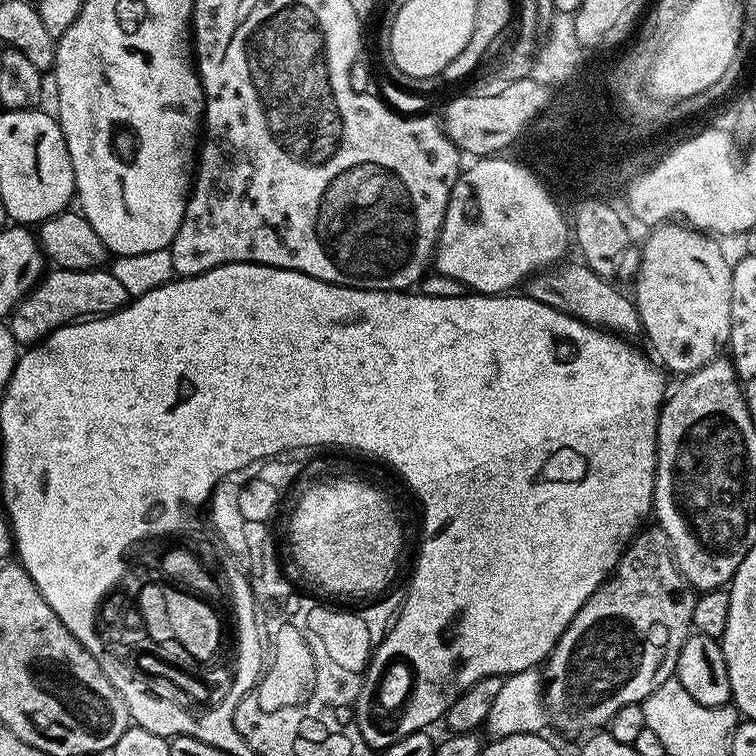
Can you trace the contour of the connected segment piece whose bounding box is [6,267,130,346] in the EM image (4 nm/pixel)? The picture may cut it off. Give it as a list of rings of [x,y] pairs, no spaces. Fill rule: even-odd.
[[[53,267],[51,271],[41,275],[35,286],[16,303],[16,307],[7,317],[8,329],[16,339],[17,345],[38,344],[64,324],[75,324],[78,320],[107,316],[109,312],[117,312],[130,299],[122,282],[118,282],[118,278],[114,278],[112,271],[105,270],[103,267],[90,270],[66,270]]]

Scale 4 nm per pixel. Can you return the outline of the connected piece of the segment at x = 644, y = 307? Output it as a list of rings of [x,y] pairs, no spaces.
[[[678,222],[657,225],[643,241],[632,299],[641,331],[669,373],[683,376],[694,372],[727,345],[733,276],[732,264],[719,244],[715,237]]]

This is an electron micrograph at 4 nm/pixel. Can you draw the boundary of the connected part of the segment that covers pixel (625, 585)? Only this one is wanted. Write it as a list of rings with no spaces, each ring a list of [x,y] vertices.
[[[658,526],[651,527],[645,527],[632,537],[631,544],[620,555],[620,561],[616,563],[616,569],[613,570],[612,575],[601,584],[597,592],[590,594],[590,598],[584,603],[582,610],[578,610],[578,614],[574,614],[570,626],[566,626],[562,638],[554,646],[554,650],[543,665],[543,701],[547,709],[547,719],[550,721],[551,727],[556,727],[560,732],[587,734],[603,729],[608,720],[614,718],[614,714],[618,714],[618,710],[622,710],[622,706],[643,702],[651,692],[658,690],[658,686],[662,686],[662,682],[673,679],[678,654],[682,654],[682,646],[693,631],[692,615],[694,614],[697,593],[684,581],[684,575],[680,573],[680,567],[677,566],[676,560],[672,556],[672,547],[667,534]]]

